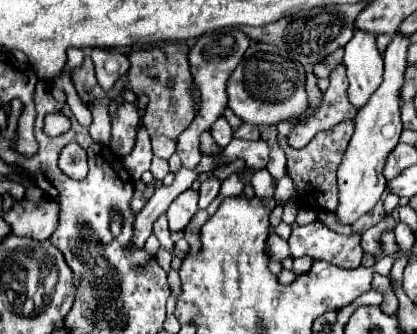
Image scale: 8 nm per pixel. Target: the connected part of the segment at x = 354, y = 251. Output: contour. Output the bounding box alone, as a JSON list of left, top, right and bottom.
[290,221,362,269]

